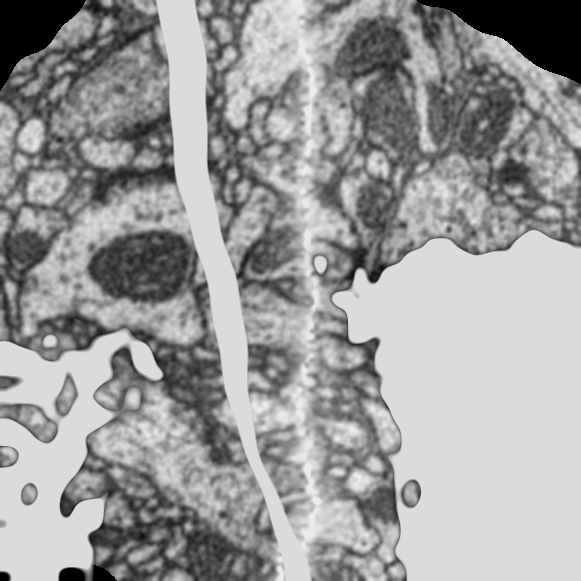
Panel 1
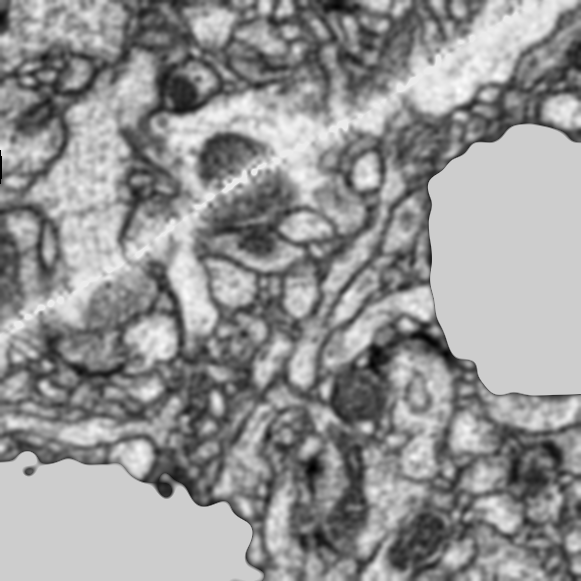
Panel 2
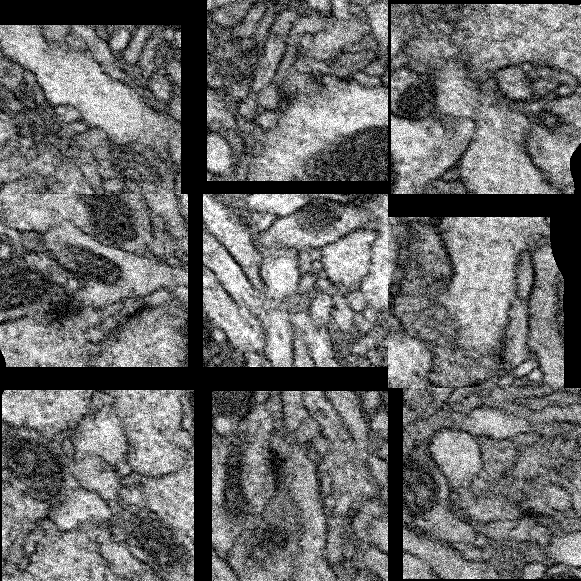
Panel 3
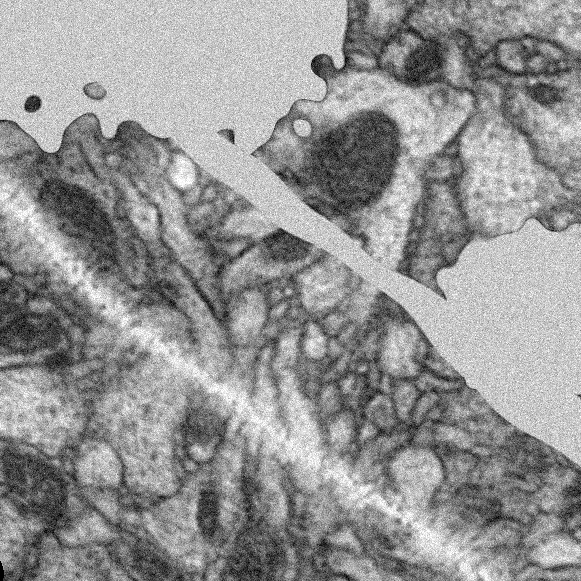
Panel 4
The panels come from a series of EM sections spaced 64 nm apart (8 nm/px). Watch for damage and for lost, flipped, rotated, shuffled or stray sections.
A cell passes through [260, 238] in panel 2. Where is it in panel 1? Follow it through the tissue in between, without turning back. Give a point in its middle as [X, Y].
[283, 255]

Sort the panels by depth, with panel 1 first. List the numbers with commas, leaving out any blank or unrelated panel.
1, 4, 3, 2

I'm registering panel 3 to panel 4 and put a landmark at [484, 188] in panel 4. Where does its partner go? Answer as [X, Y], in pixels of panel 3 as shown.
[467, 229]

